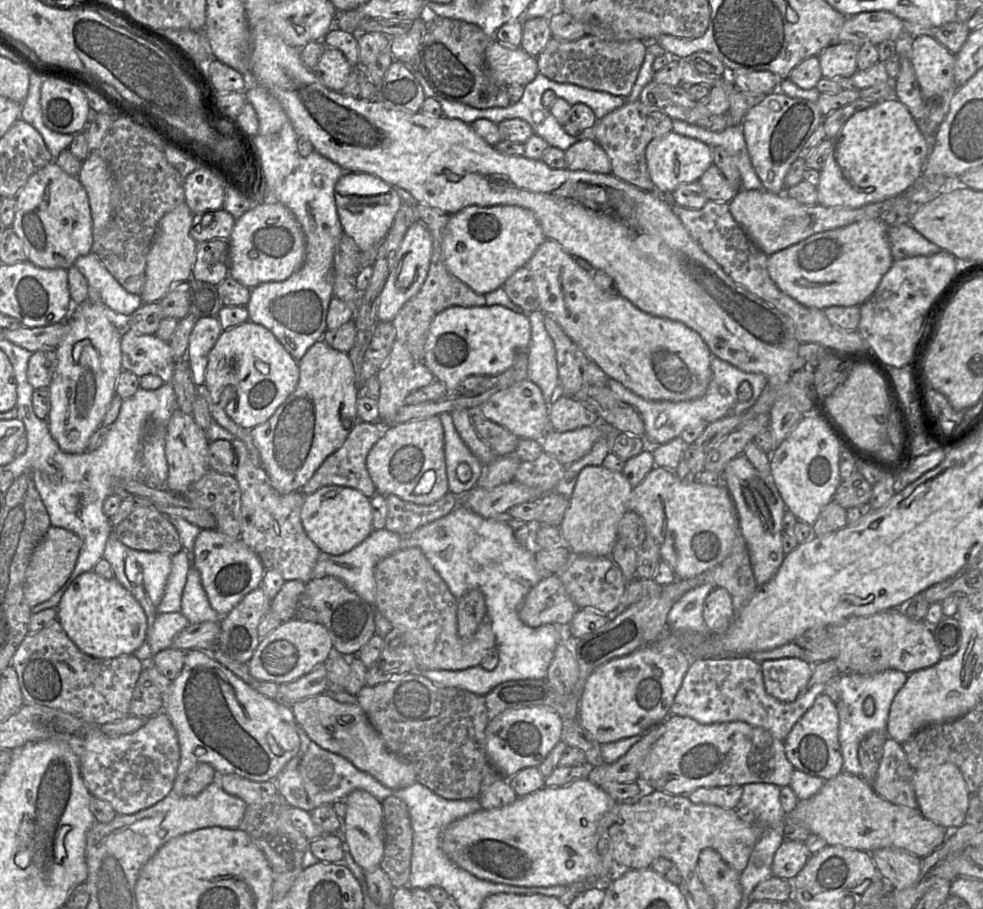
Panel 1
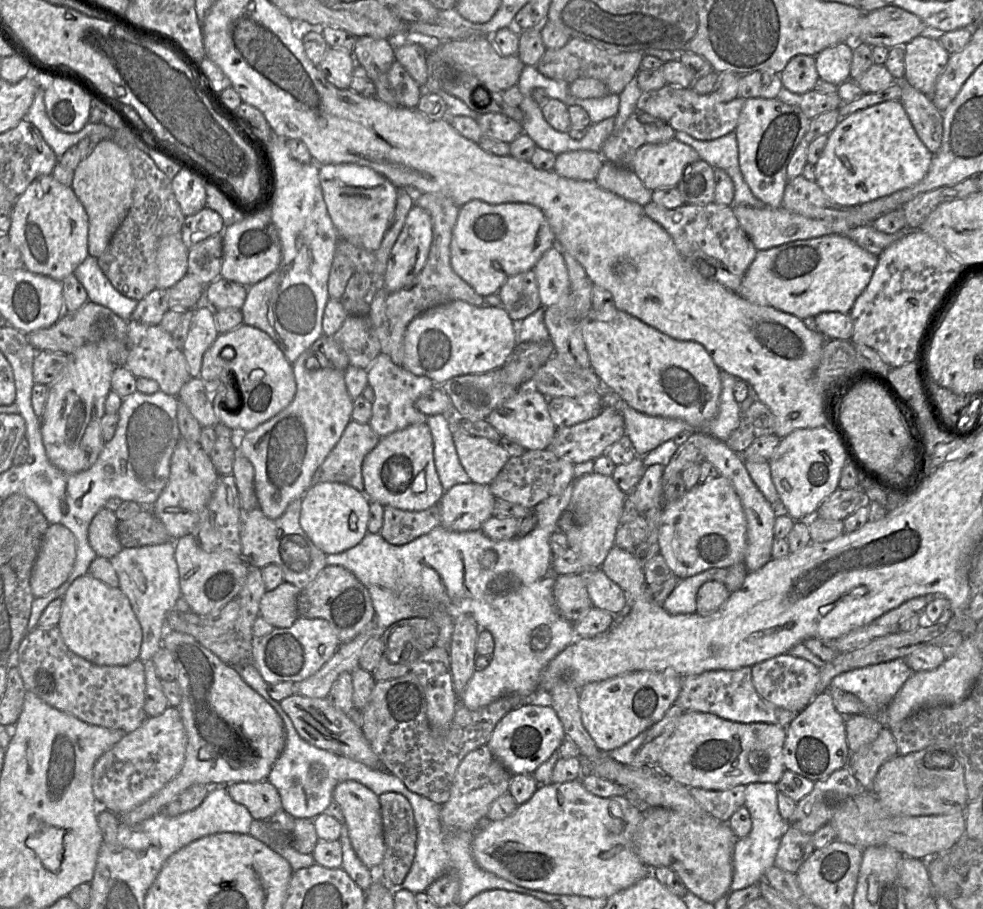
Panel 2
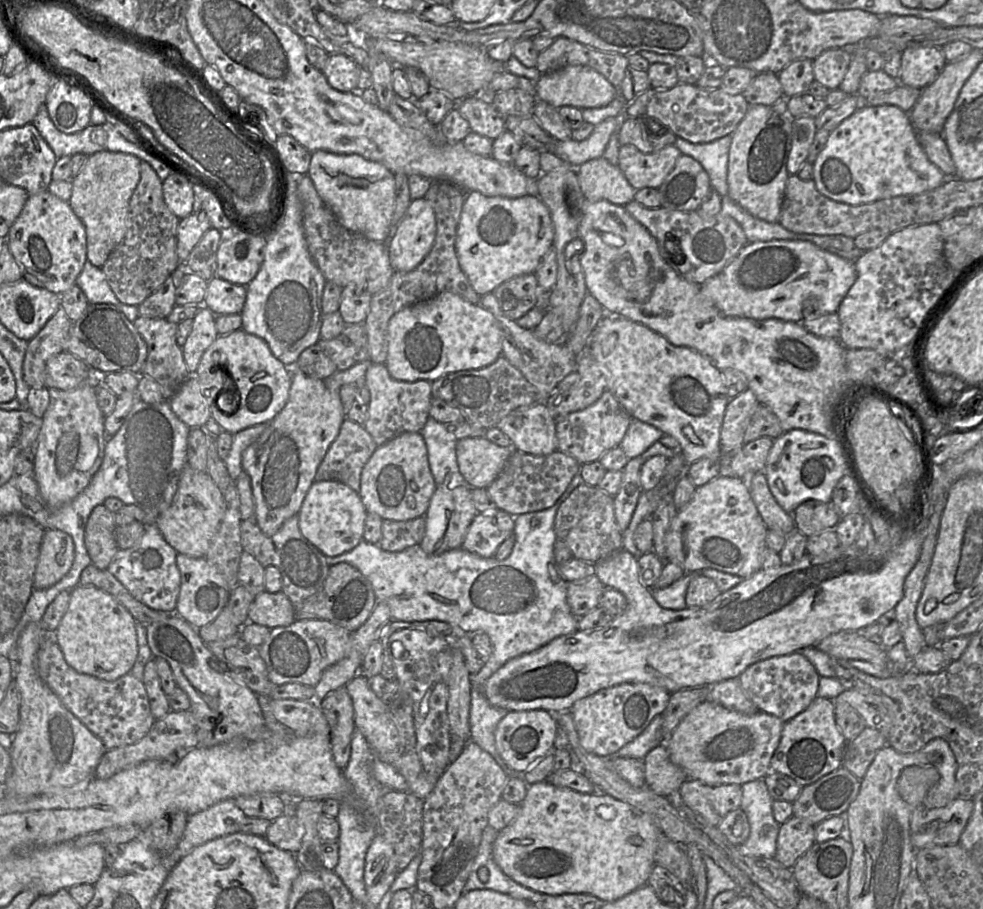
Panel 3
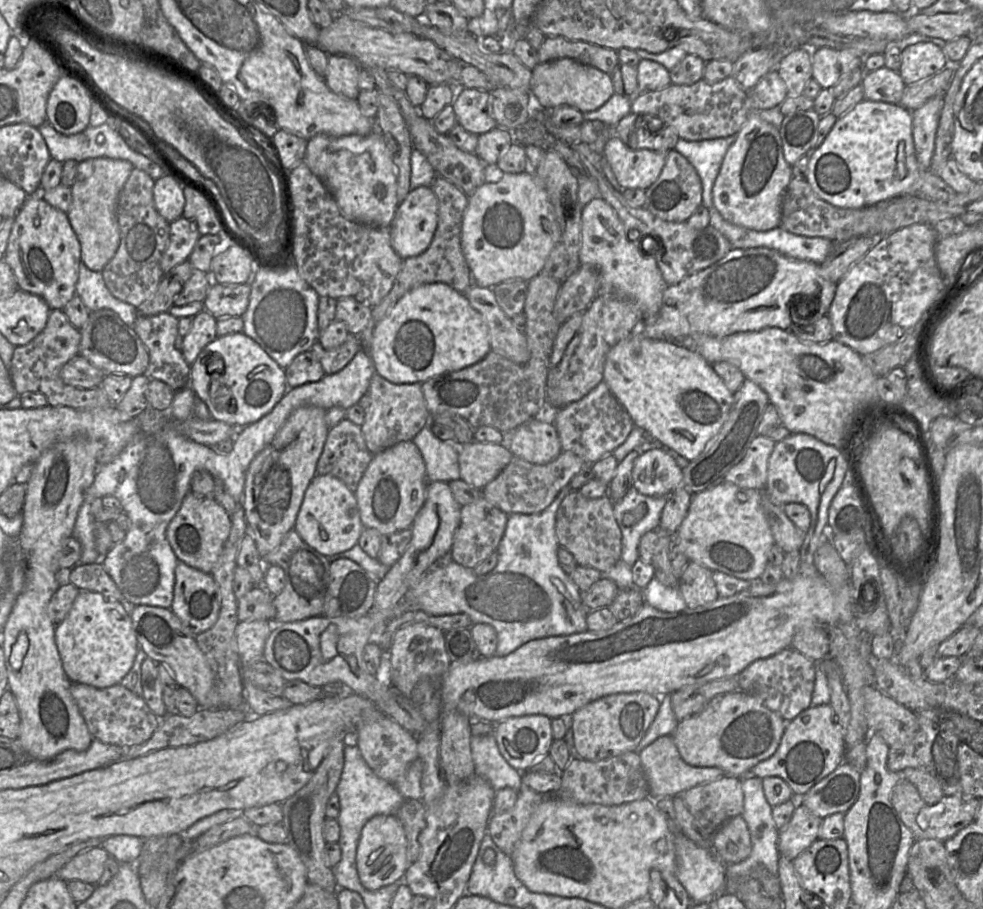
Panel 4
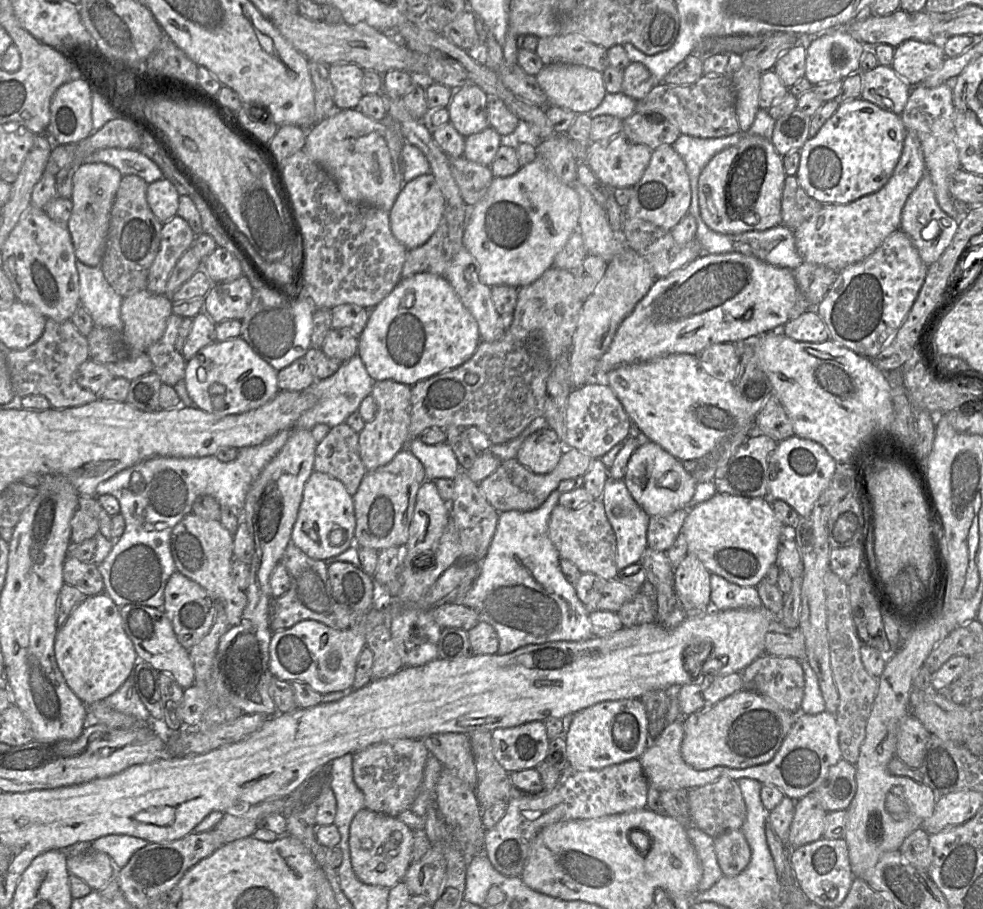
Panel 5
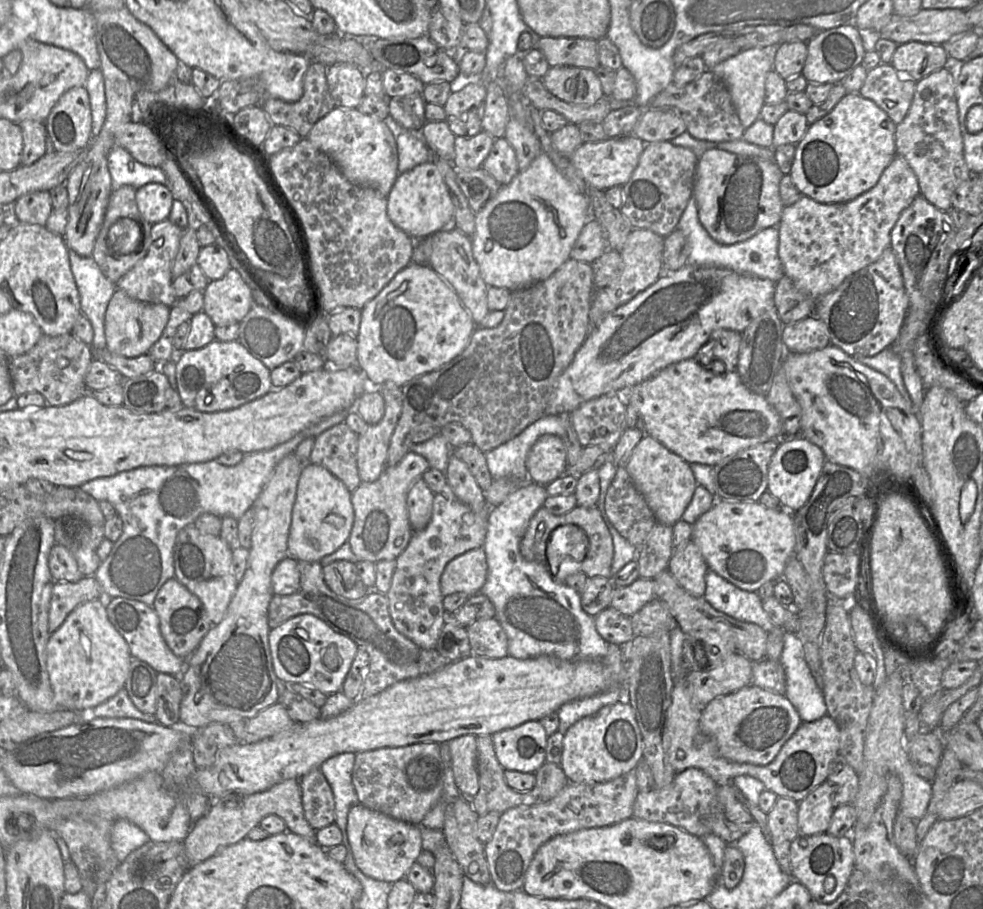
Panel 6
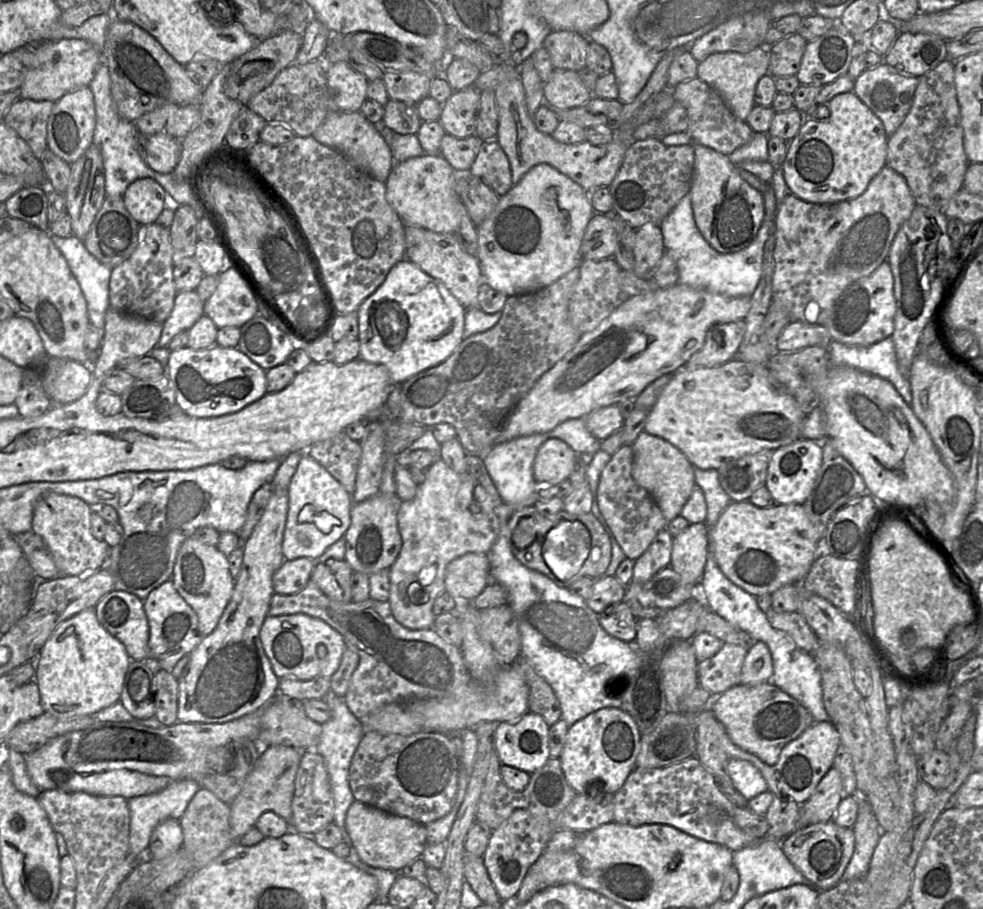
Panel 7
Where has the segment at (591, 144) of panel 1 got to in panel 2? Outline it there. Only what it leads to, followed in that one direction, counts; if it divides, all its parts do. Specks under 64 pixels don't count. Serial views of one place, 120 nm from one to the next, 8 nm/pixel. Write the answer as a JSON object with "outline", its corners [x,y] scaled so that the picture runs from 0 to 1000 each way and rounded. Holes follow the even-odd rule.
{"outline":[[[579,166],[566,171],[563,187],[578,197],[604,199],[614,177],[611,166]]]}

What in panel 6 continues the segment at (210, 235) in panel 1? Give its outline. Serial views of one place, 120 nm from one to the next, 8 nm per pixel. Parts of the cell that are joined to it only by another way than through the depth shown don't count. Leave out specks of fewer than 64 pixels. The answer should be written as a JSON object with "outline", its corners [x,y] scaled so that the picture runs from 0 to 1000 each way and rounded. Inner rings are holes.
{"outline":[[[171,241],[156,246],[153,254],[154,268],[146,284],[126,301],[118,311],[118,317],[125,319],[130,326],[151,333],[165,333],[175,338],[180,327],[175,314],[175,292],[182,274],[182,265],[186,252]]]}

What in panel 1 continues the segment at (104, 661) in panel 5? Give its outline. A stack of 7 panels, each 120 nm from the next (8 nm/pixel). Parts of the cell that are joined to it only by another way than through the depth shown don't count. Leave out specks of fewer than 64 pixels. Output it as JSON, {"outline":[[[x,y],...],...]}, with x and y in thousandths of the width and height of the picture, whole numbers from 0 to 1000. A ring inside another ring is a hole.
{"outline":[[[95,627],[78,634],[58,667],[58,681],[75,708],[96,724],[116,724],[135,719],[150,703],[150,679],[141,662],[117,636],[108,637]]]}

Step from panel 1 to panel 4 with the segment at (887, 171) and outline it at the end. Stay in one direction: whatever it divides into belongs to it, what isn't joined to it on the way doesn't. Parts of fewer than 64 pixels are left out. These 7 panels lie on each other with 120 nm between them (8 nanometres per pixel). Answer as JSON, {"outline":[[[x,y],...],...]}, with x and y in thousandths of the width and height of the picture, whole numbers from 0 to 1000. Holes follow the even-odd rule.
{"outline":[[[878,110],[851,131],[838,156],[823,169],[819,197],[836,220],[852,229],[876,229],[918,215],[964,221],[973,210],[934,180],[929,129],[916,114]]]}

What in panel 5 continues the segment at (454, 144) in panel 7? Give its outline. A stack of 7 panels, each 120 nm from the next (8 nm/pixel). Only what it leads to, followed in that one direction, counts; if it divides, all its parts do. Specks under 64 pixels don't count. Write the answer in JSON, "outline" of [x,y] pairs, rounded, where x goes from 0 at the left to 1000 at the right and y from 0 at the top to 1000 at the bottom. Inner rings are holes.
{"outline":[[[496,140],[473,152],[471,173],[483,179],[498,183],[513,155],[515,154],[506,144]]]}

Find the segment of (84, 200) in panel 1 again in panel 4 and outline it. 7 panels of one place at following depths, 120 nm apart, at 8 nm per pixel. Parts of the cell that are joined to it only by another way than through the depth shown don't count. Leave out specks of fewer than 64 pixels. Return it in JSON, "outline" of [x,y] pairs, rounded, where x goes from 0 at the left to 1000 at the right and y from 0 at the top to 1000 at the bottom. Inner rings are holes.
{"outline":[[[42,212],[28,216],[15,237],[4,286],[11,294],[18,317],[44,328],[52,341],[64,340],[77,323],[77,310],[79,309],[80,290],[82,289],[80,264],[70,245],[67,233],[49,224],[43,218]]]}

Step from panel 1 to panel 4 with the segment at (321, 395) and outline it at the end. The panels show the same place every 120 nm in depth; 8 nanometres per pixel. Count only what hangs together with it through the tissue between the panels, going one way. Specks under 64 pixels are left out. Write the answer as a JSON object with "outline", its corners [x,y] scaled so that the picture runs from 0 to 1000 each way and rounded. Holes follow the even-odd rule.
{"outline":[[[314,446],[299,451],[287,468],[278,485],[257,505],[252,515],[246,558],[248,560],[252,586],[257,591],[266,614],[280,605],[292,586],[299,582],[309,543],[317,527],[322,523],[322,508],[336,473],[331,463],[332,452],[330,449]]]}

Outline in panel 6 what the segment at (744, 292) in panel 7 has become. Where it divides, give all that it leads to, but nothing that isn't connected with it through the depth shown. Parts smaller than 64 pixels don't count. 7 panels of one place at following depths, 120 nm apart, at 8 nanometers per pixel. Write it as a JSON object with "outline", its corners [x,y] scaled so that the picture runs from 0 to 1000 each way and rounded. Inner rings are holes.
{"outline":[[[704,213],[701,222],[690,244],[689,252],[693,253],[701,270],[699,290],[706,293],[725,293],[739,295],[753,301],[769,304],[791,310],[798,298],[791,279],[792,253],[791,250],[781,250],[764,262],[746,270],[729,267],[713,246],[710,239],[708,220]]]}

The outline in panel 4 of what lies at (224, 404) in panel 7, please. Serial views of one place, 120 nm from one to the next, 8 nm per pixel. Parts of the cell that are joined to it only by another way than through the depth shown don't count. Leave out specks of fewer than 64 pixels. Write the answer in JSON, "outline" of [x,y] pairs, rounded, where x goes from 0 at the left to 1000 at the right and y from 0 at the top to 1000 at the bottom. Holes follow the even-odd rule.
{"outline":[[[247,365],[221,371],[211,378],[194,402],[192,425],[198,435],[210,444],[218,462],[245,472],[263,463],[275,454],[294,428],[290,407],[260,375]],[[217,396],[220,396],[220,399],[216,400],[218,406],[217,409],[213,410],[211,403]],[[263,402],[270,402],[270,407],[262,409],[256,416],[252,416],[252,411]],[[220,409],[225,411],[227,424],[232,426],[231,432],[234,440],[232,451],[221,450],[213,435],[214,421],[217,419]]]}

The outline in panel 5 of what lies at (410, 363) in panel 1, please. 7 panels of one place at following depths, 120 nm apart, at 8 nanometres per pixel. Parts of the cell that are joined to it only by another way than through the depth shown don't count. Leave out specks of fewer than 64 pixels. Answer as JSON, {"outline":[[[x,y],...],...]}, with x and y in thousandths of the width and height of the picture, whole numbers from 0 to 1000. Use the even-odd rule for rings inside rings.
{"outline":[[[398,417],[381,419],[377,435],[384,444],[383,457],[364,476],[366,502],[373,518],[395,510],[405,497],[414,492],[418,465],[418,425]]]}

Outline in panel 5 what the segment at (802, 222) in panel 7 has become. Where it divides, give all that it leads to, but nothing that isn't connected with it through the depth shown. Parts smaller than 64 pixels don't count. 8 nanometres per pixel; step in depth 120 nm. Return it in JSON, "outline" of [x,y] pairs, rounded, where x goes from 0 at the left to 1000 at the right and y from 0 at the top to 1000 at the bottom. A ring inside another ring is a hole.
{"outline":[[[923,144],[915,177],[903,200],[892,211],[877,216],[862,224],[837,224],[823,242],[807,253],[809,271],[817,288],[838,292],[856,299],[859,295],[885,282],[909,254],[916,252],[917,233],[923,218],[942,190],[937,157],[931,146]]]}

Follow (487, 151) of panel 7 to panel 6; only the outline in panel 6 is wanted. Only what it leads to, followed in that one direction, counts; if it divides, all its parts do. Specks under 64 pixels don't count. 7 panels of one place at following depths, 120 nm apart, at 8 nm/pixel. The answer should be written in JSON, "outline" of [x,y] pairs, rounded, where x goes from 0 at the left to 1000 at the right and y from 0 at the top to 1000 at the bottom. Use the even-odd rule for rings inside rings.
{"outline":[[[504,152],[503,158],[490,180],[509,205],[516,204],[528,189],[525,169],[514,152]]]}

